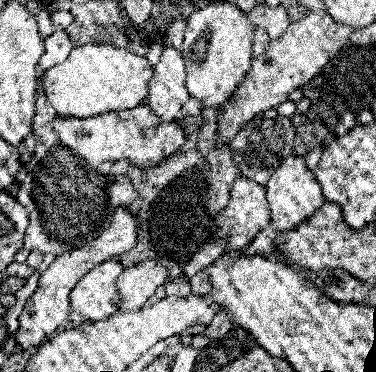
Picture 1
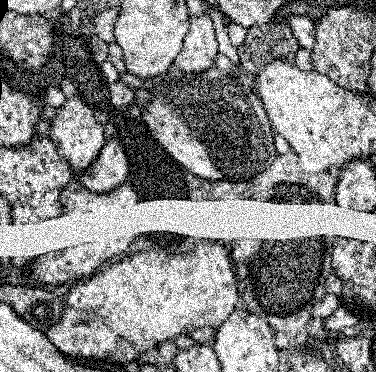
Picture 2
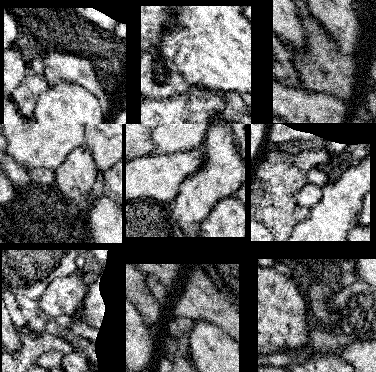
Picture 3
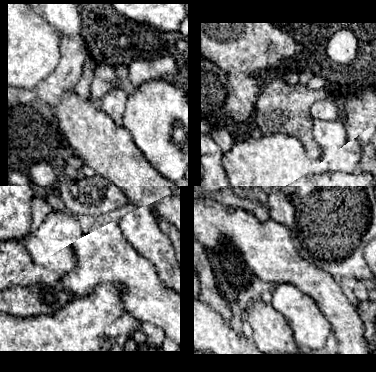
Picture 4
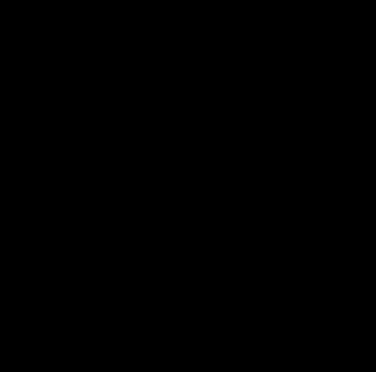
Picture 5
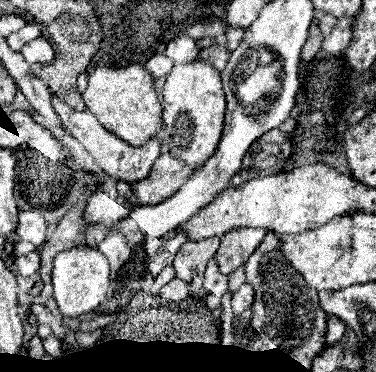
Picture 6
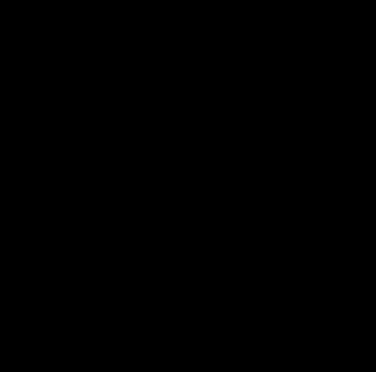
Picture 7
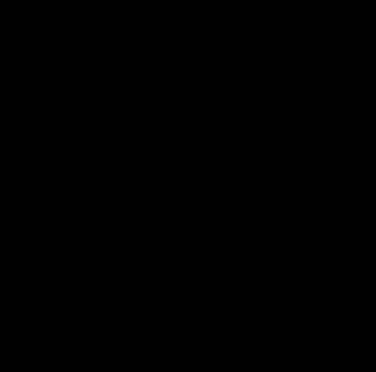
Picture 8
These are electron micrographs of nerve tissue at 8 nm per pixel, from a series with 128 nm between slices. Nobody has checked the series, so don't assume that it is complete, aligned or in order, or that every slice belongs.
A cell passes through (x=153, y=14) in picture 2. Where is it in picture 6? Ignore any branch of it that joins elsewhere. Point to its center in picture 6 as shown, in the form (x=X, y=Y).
(x=194, y=111)

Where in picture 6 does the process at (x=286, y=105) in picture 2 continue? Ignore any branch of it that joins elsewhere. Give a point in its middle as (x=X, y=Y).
(x=122, y=98)

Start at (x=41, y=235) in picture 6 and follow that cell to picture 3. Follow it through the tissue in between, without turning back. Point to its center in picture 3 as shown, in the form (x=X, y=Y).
(x=63, y=295)

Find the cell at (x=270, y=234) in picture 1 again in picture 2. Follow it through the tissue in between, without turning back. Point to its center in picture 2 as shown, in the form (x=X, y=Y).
(x=77, y=136)

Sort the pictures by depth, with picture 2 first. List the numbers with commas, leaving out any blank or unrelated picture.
2, 1, 4, 3, 6

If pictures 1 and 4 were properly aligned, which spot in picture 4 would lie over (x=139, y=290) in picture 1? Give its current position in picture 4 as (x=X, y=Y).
(x=256, y=315)

